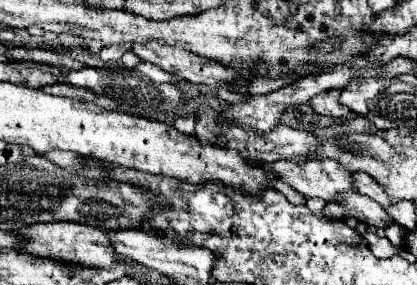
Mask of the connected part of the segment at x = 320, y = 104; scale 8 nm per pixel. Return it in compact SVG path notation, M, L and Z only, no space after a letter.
M331 89L331 91L323 91L319 93L317 97L311 99L311 105L317 113L321 115L329 115L333 119L349 119L353 113L347 111L347 107L343 107L339 103L339 95L341 91L339 89Z

